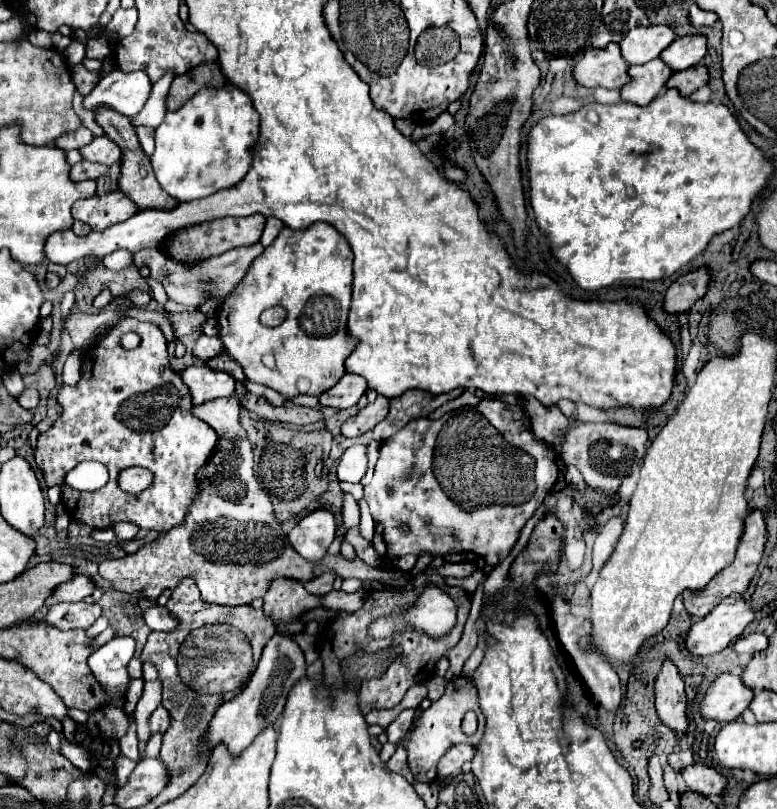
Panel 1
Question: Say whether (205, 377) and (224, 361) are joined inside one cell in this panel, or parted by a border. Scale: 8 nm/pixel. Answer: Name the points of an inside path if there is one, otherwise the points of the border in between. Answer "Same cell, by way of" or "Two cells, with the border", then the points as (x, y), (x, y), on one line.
Two cells, with the border (206, 363), (213, 370), (228, 372), (235, 380)

